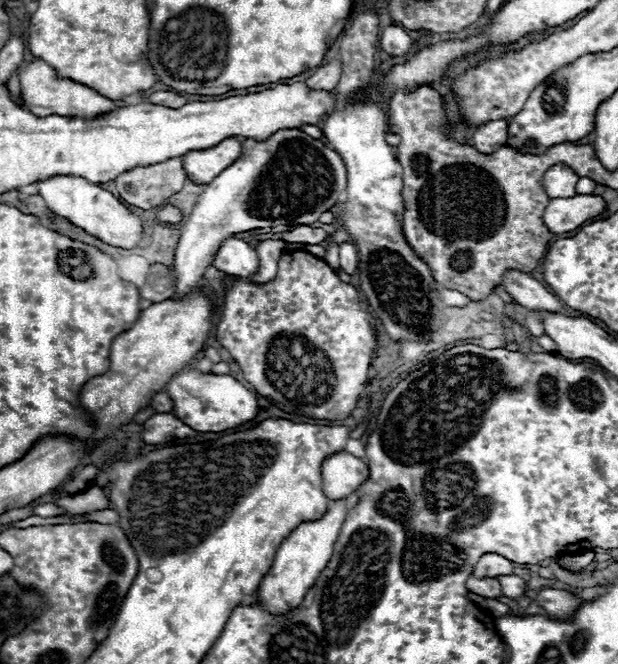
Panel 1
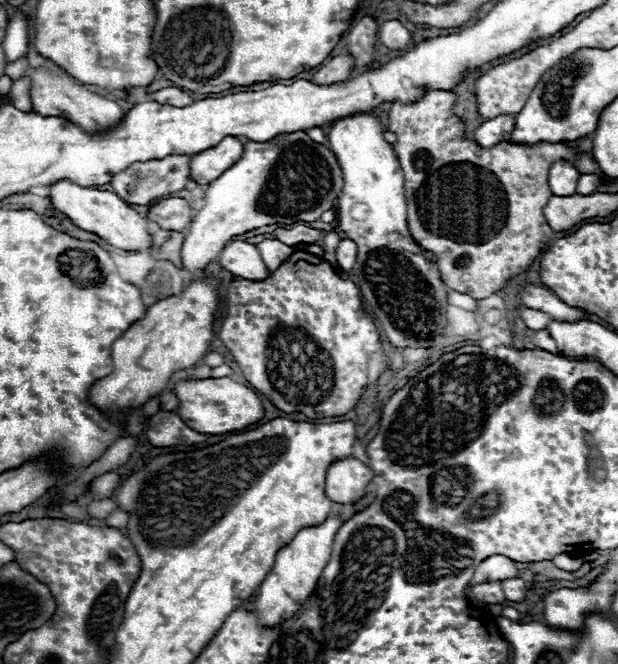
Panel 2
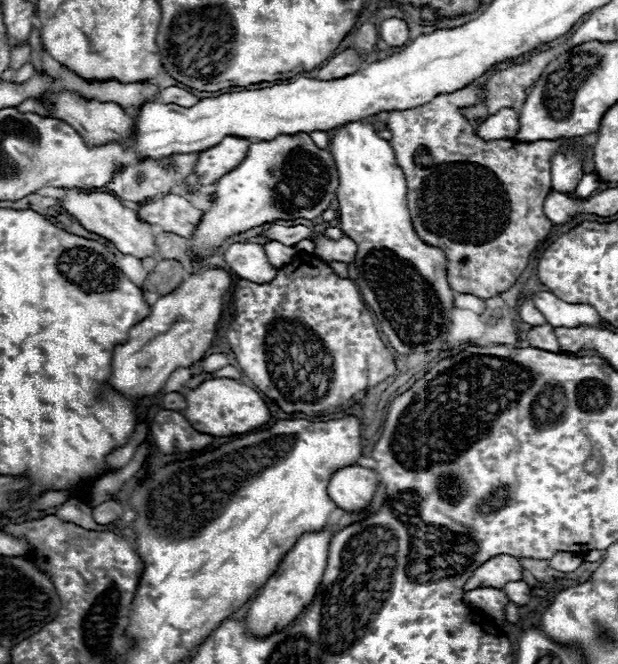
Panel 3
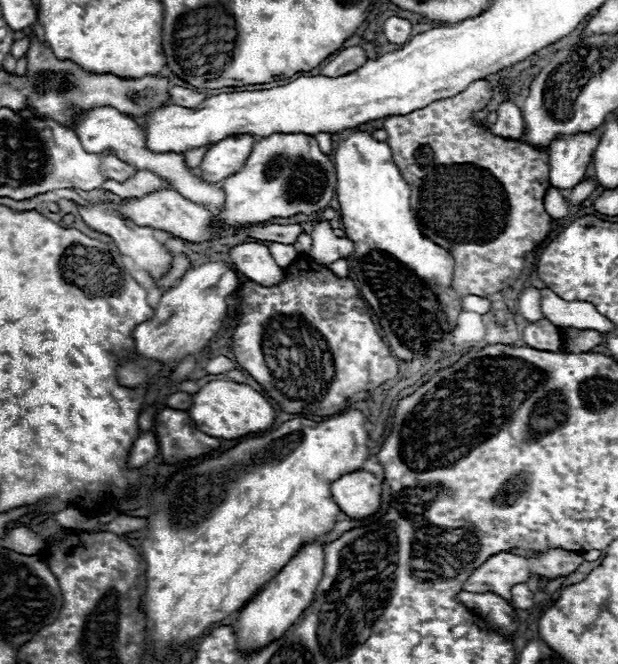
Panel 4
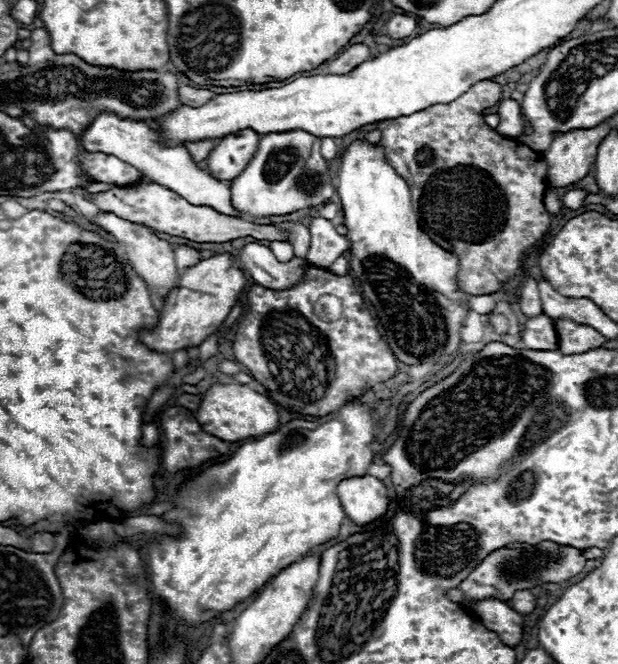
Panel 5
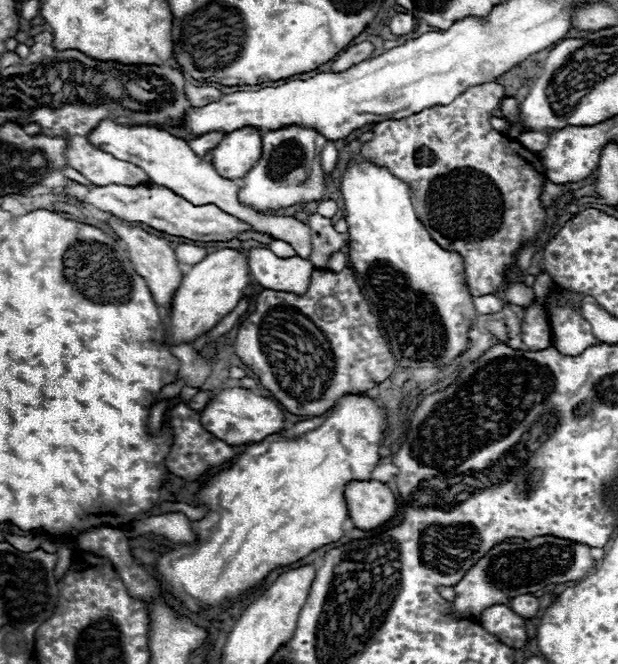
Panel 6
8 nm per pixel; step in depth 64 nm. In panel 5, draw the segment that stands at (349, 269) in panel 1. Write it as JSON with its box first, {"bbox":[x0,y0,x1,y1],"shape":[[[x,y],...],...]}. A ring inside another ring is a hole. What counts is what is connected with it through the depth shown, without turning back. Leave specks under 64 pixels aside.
{"bbox":[306,216,350,268],"shape":[[[320,216],[312,218],[310,234],[312,242],[306,260],[314,266],[328,268],[336,260],[336,256],[342,256],[344,252],[350,250],[350,240],[346,236],[340,236],[332,222],[326,218]]]}

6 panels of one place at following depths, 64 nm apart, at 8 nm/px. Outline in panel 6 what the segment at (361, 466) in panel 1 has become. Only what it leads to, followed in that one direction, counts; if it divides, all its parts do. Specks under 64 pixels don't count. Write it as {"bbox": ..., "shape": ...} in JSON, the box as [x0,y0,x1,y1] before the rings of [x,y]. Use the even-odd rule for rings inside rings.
{"bbox":[344,480,398,532],"shape":[[[378,480],[350,482],[344,490],[344,496],[350,520],[356,528],[366,532],[384,526],[398,512],[396,496],[386,484]]]}

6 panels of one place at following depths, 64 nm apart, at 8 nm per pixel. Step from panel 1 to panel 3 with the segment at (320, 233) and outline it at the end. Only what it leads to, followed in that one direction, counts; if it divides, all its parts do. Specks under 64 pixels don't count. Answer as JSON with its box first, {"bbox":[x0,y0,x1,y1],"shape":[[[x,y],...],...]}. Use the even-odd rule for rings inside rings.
{"bbox":[260,224,314,246],"shape":[[[298,224],[298,226],[288,226],[288,228],[286,226],[272,226],[272,228],[264,230],[260,236],[266,236],[270,240],[280,240],[282,244],[292,244],[294,246],[302,238],[312,238],[314,232],[310,228]]]}

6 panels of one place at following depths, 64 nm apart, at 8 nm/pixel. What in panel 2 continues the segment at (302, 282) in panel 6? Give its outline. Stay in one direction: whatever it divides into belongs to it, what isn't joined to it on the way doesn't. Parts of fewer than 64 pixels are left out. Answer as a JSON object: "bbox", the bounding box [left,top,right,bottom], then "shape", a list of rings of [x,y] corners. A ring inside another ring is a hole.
{"bbox":[218,240,270,282],"shape":[[[240,240],[228,242],[224,246],[224,250],[220,252],[218,260],[228,272],[232,272],[234,276],[246,278],[246,280],[260,282],[270,276],[264,260],[260,256],[260,250],[248,242],[240,242]]]}

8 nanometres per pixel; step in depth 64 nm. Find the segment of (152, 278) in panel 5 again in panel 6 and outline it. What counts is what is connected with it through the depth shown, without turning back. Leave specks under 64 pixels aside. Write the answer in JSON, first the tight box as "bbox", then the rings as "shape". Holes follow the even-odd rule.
{"bbox":[108,218,182,312],"shape":[[[112,218],[108,222],[112,226],[112,230],[126,242],[128,246],[128,252],[130,252],[130,260],[132,260],[132,266],[136,268],[136,272],[146,280],[154,300],[158,306],[166,308],[170,312],[170,306],[172,306],[172,296],[176,294],[178,286],[180,286],[180,280],[182,280],[182,270],[178,266],[178,260],[176,260],[176,252],[174,248],[170,248],[168,240],[164,238],[158,238],[158,236],[152,236],[148,234],[146,230],[142,230],[140,226],[126,226],[122,222],[118,222],[116,218]]]}

